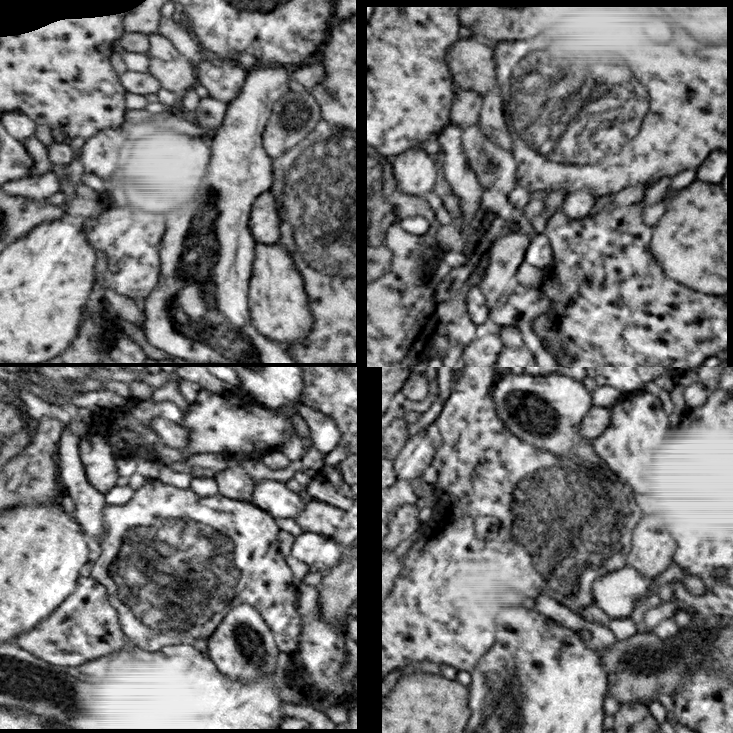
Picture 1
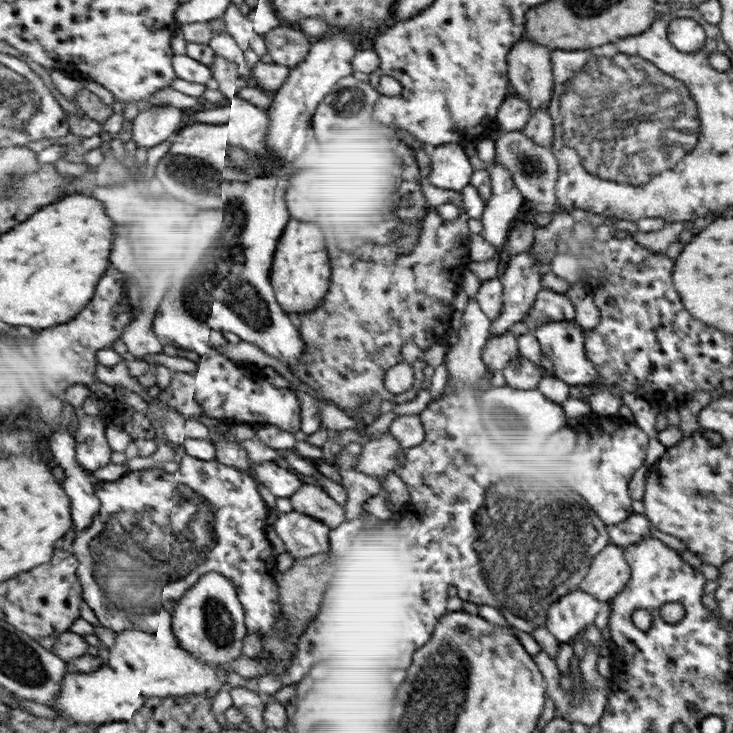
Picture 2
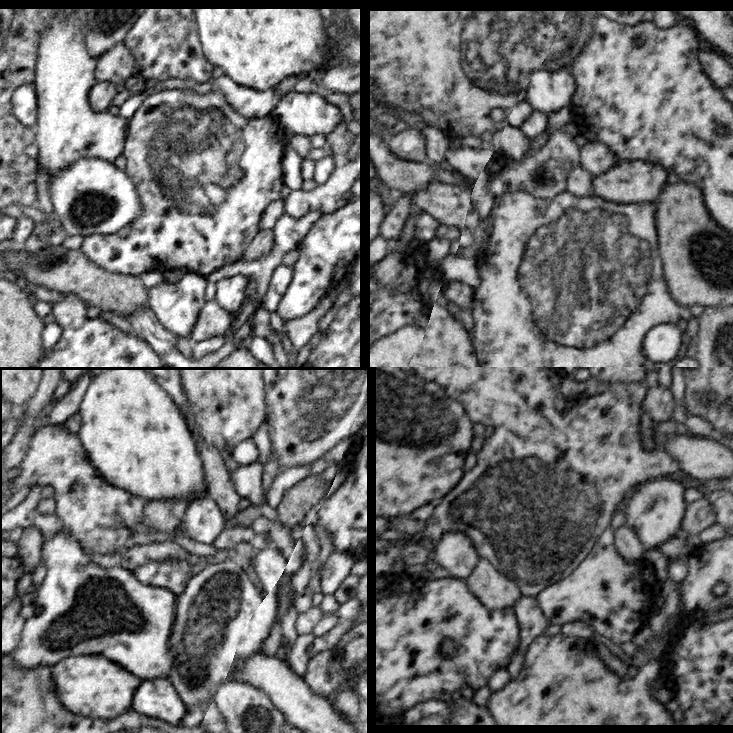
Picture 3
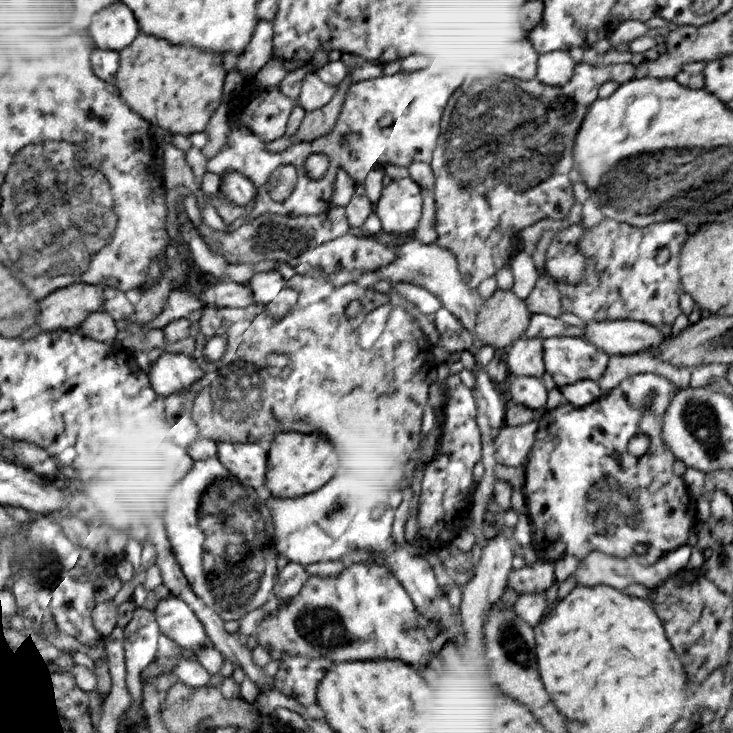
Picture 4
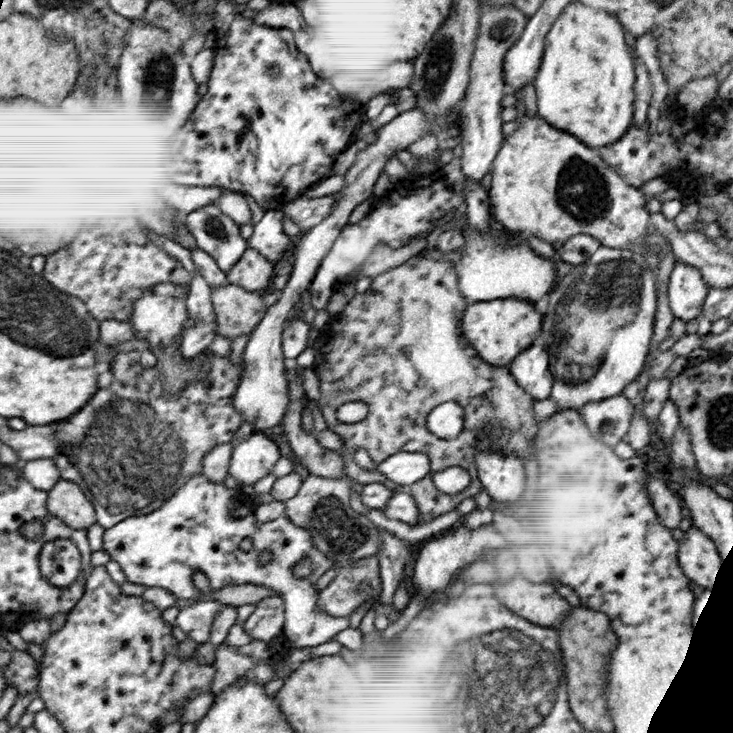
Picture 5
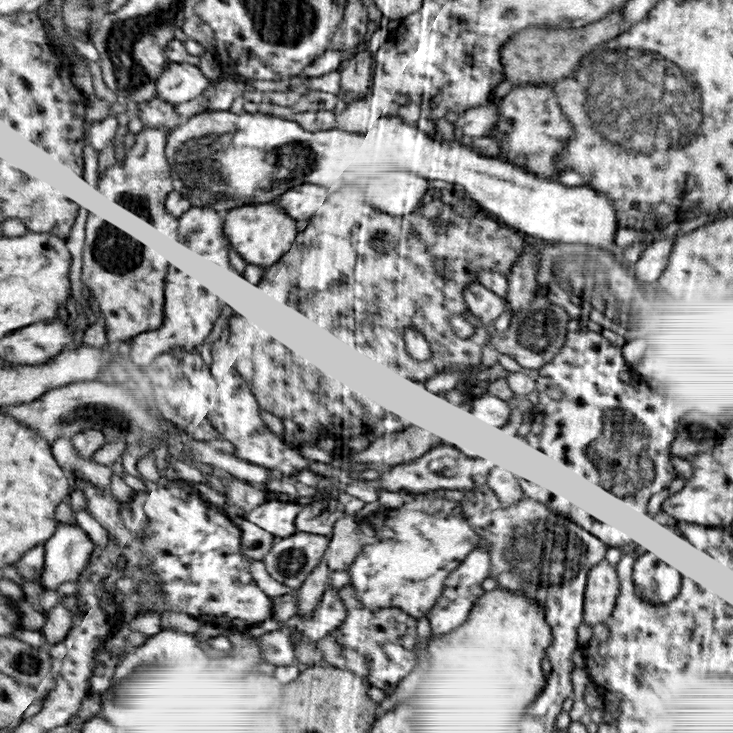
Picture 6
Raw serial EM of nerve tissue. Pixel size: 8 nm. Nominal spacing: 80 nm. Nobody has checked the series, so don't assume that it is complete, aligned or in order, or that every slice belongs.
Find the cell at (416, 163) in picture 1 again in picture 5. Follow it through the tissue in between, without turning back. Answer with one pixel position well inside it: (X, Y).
(503, 478)

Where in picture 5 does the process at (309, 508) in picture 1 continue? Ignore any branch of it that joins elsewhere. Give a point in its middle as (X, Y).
(251, 273)

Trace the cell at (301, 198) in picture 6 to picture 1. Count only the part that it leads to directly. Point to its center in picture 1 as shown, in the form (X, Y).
(266, 222)

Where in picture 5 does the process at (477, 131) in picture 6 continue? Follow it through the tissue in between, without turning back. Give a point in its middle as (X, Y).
(531, 566)

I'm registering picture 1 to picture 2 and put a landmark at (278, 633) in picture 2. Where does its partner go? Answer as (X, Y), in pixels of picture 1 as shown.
(312, 654)

